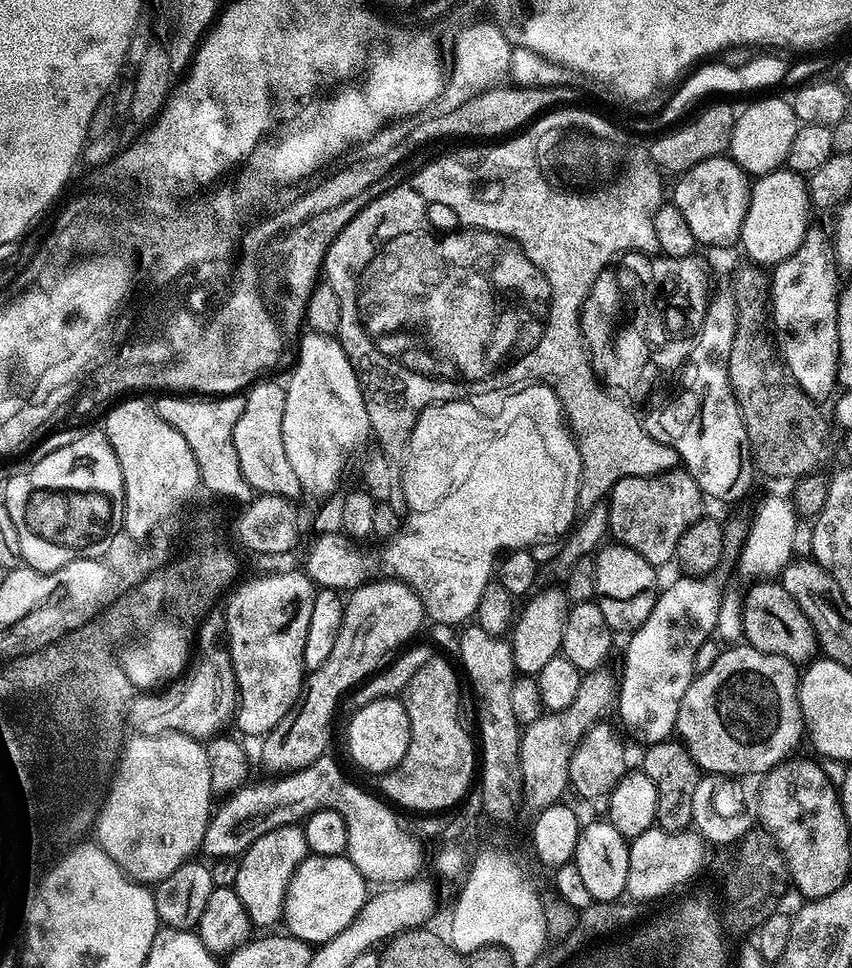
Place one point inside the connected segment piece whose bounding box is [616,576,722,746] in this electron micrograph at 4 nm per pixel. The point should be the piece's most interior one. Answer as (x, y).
(659, 663)

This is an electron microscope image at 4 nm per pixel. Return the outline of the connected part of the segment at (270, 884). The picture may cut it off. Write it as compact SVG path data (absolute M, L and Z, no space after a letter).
M291 824L270 830L270 834L262 834L262 838L258 838L258 842L251 844L239 857L234 887L238 898L242 898L242 906L246 906L246 914L257 929L272 930L276 923L279 925L283 921L288 887L298 866L309 854L303 827Z

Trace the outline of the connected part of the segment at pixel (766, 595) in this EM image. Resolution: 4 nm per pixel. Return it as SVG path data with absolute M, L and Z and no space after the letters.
M768 578L761 579L759 582L761 584L756 584L749 592L743 593L743 639L753 648L762 650L766 654L778 654L797 666L811 661L817 655L818 645L806 614L802 614L798 602L794 602L794 598L786 594L786 590L779 582L773 582Z

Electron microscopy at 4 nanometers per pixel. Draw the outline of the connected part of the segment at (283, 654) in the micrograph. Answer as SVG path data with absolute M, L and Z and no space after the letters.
M303 571L296 572L272 572L269 576L256 576L253 580L248 580L245 584L237 583L231 589L228 604L226 603L226 649L228 655L232 658L234 674L236 675L236 686L239 692L238 707L235 710L234 724L237 724L248 736L257 736L263 738L268 733L275 730L280 724L285 723L291 717L294 709L299 705L302 699L302 693L306 687L306 669L304 666L304 651L306 650L306 629L310 626L310 614L314 611L314 598L318 591L317 585L313 584L311 578L304 575Z

